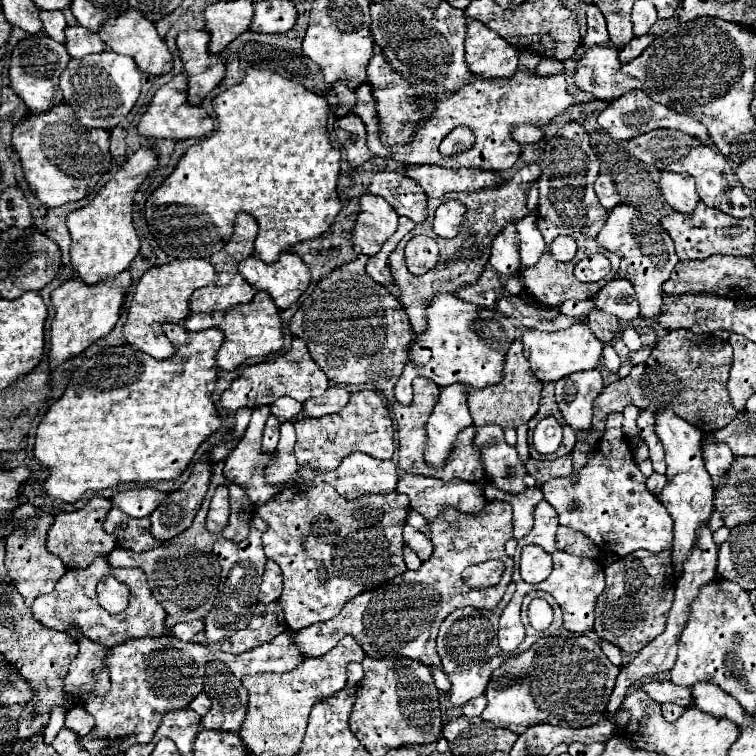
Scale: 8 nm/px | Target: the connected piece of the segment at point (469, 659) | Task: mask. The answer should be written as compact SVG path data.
M510 584L502 602L498 604L496 610L476 610L476 608L458 608L456 612L452 612L444 624L440 626L438 632L438 654L442 658L442 668L448 676L448 680L452 682L452 690L450 690L450 702L454 706L462 706L466 704L470 698L482 696L486 690L486 684L490 680L490 674L506 662L508 656L504 650L500 650L498 646L498 616L502 614L504 606L510 602L512 594L514 594L516 586Z

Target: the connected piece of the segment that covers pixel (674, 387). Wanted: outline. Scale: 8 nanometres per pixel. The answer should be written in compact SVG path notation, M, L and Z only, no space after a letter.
M688 330L668 332L656 342L656 348L648 362L634 366L626 378L608 384L593 403L592 431L601 440L605 431L606 416L610 412L622 412L628 404L660 412L660 408L674 410L688 424L694 424L700 432L712 432L724 428L736 418L736 410L730 404L726 382L732 364L732 346L714 336L696 336Z

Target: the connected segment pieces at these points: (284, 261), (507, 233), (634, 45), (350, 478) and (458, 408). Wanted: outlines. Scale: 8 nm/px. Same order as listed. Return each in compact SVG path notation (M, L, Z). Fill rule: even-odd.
M284 252L274 264L266 264L256 256L242 260L240 274L256 290L268 292L280 310L296 304L312 280L310 268L294 252Z
M508 224L500 236L496 236L496 242L492 242L492 254L490 264L498 274L512 276L520 268L520 254L518 254L518 232L514 224Z
M644 34L644 36L640 36L640 38L632 38L632 42L630 42L626 48L620 50L620 60L622 60L622 62L634 60L636 56L640 56L640 54L648 48L648 44L650 44L650 36L648 36L648 34Z
M352 454L348 456L346 460L342 460L342 464L332 470L332 472L324 472L320 476L312 476L312 472L308 472L308 468L298 468L298 482L296 484L302 484L302 486L316 486L320 482L328 482L330 486L336 488L336 492L346 498L346 500L356 500L364 494L388 494L388 492L394 492L396 490L396 484L398 480L402 478L402 472L398 476L398 468L392 460L376 460L368 454Z
M460 384L442 388L440 400L434 412L430 414L430 420L426 424L428 444L424 448L424 460L428 466L436 470L444 468L452 450L456 448L458 434L466 426L472 426L472 416L468 410L466 396L468 392Z

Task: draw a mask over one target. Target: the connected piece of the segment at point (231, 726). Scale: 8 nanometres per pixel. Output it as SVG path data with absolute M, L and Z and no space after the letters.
M208 664L204 692L212 700L212 710L202 718L202 728L240 732L248 708L248 690L224 664Z

